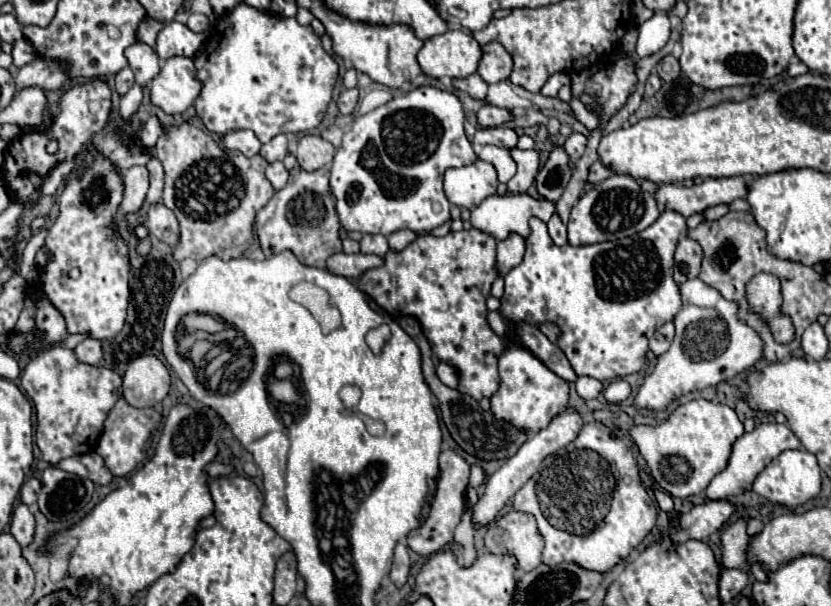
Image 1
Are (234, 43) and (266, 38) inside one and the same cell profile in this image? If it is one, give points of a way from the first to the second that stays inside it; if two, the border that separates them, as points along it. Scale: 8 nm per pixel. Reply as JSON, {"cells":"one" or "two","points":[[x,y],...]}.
{"cells":"one","points":[[258,34]]}

